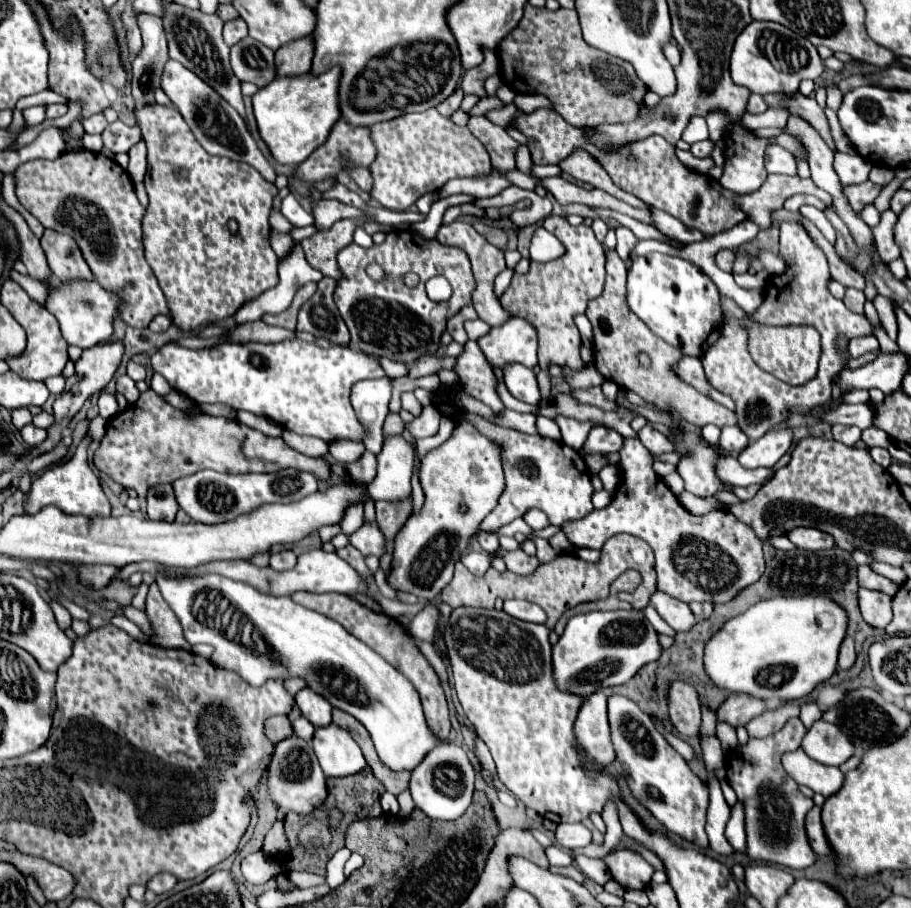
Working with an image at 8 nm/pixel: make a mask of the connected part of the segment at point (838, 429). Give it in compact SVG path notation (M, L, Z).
M833 425L833 439L845 445L855 445L861 439L861 431L857 427L843 427L843 425Z

